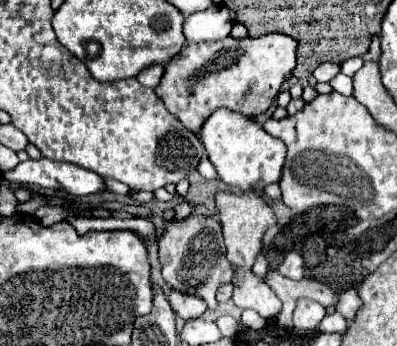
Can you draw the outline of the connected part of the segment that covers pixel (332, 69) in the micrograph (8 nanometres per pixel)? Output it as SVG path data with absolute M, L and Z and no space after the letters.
M325 62L325 64L319 64L317 68L315 68L315 72L313 72L313 76L315 76L315 80L317 82L329 82L333 76L337 76L341 72L341 68L339 68L339 64L331 64L331 62Z

